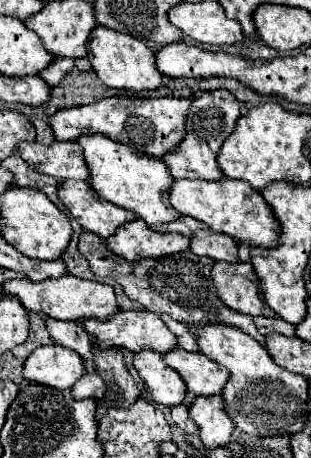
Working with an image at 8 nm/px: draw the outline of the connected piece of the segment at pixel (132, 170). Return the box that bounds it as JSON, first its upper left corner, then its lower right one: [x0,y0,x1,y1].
[79,135,181,227]

